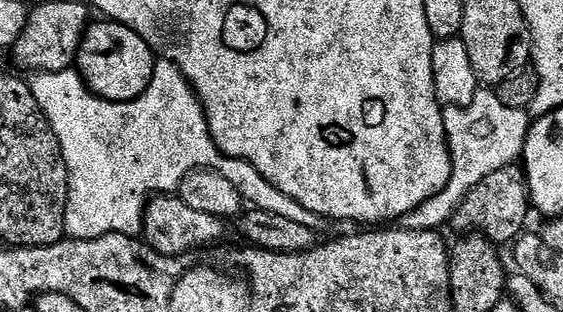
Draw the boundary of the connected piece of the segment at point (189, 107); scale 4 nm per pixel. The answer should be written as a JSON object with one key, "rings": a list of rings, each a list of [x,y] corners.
{"rings":[[[165,60],[157,63],[154,79],[150,81],[150,87],[131,102],[109,102],[105,98],[99,98],[86,85],[81,73],[75,69],[62,70],[60,73],[45,75],[46,86],[33,85],[31,90],[36,96],[36,102],[42,113],[45,115],[54,137],[58,141],[62,159],[65,160],[67,170],[67,186],[74,186],[74,198],[66,195],[66,234],[71,238],[102,238],[106,234],[129,234],[138,236],[144,230],[144,206],[143,203],[151,196],[161,195],[163,192],[174,192],[179,189],[184,178],[191,172],[191,168],[186,165],[186,142],[194,146],[194,138],[202,138],[202,121],[206,119],[206,112],[202,108],[202,103],[198,101],[198,95],[194,92],[194,87],[186,81],[175,62]]]}

